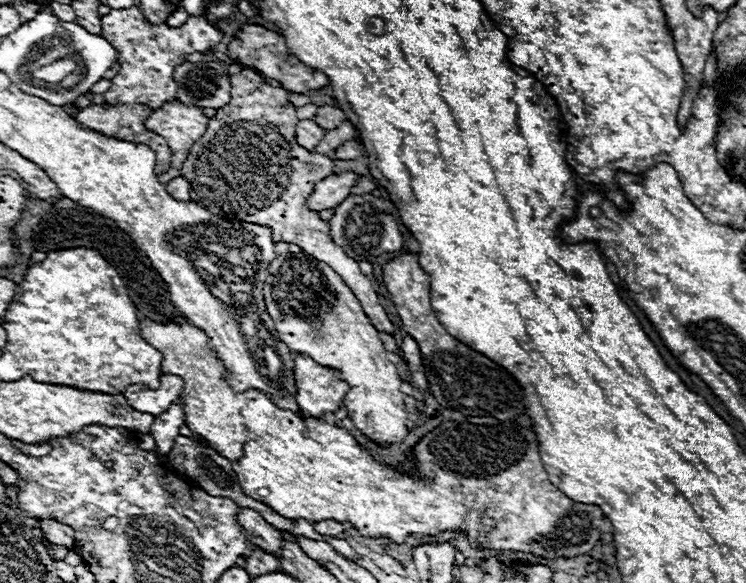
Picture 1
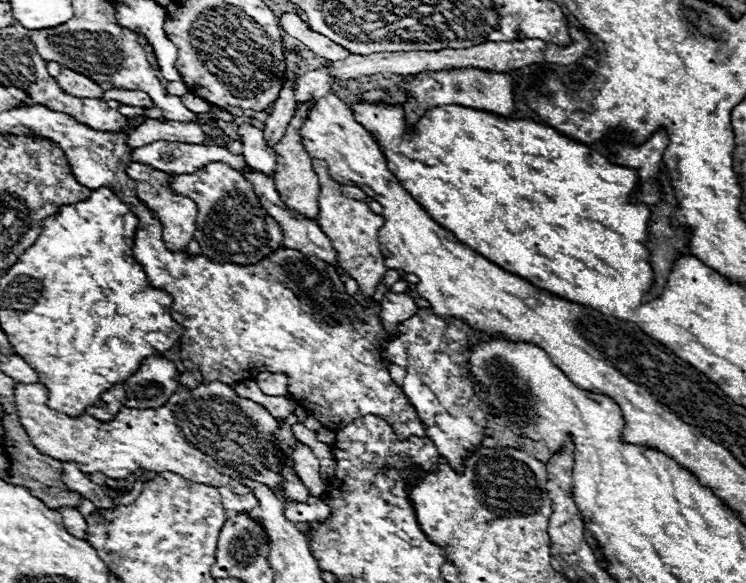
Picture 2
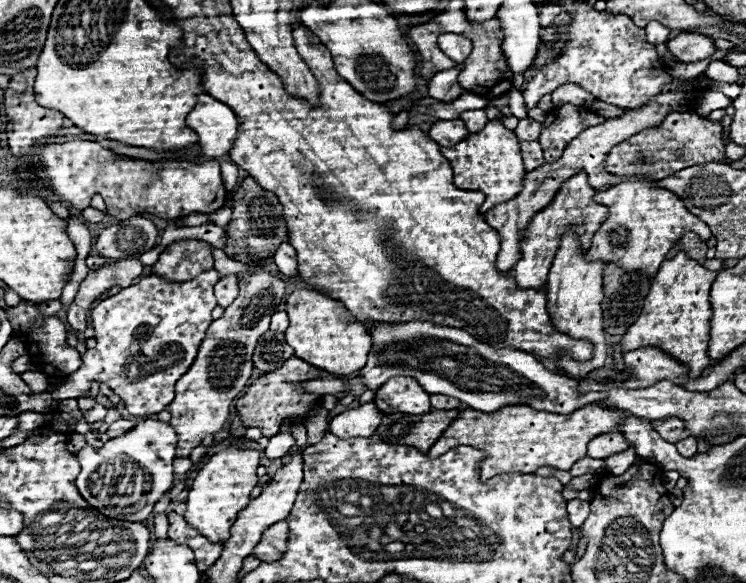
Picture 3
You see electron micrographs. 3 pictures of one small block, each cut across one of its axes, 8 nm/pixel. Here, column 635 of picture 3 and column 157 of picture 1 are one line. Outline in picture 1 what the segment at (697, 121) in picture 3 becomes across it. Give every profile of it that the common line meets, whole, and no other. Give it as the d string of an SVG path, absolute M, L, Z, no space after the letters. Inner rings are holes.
M68 104L68 108L70 108L72 116L78 120L78 124L84 124L84 126L92 128L94 132L100 132L100 134L110 136L110 138L126 140L126 142L140 142L140 144L150 146L156 152L156 174L164 174L170 168L170 148L168 148L166 140L144 128L144 120L154 112L152 108L138 106L138 104L132 104L132 106L122 104L120 108L108 108L108 104L104 104L104 106L88 106L82 110L78 110L74 104Z

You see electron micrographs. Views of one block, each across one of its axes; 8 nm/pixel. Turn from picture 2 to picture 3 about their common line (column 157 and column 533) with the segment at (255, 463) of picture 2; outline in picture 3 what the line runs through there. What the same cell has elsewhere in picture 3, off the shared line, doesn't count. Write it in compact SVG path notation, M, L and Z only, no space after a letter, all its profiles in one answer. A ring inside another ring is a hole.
M588 404L566 416L546 412L546 410L534 410L530 406L506 406L492 414L468 408L468 410L462 410L460 416L450 424L450 428L438 438L438 442L428 450L428 456L430 458L442 456L450 448L456 448L462 444L482 448L488 454L488 458L480 468L482 482L504 472L532 474L542 466L570 470L574 462L586 456L586 446L592 438L606 432L618 432L622 420L624 420L624 412L602 408L596 404Z

